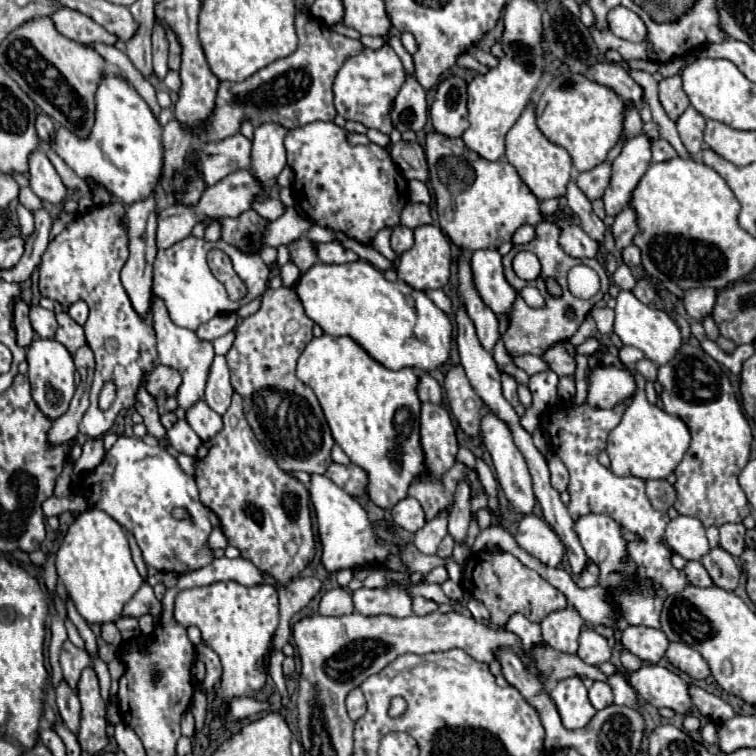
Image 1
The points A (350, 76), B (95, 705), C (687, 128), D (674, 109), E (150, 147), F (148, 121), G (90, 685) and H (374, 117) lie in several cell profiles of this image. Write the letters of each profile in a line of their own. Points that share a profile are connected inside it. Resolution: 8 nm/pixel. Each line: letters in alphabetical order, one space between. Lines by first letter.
A H
B G
C
D
E F

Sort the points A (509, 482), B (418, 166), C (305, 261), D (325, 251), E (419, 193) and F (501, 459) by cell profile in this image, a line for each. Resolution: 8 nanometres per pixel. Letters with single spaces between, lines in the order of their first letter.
A F
B
C
D
E

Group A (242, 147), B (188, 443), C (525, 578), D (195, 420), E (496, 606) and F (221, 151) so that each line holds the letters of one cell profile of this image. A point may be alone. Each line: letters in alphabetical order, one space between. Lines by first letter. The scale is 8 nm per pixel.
A F
B
C E
D

